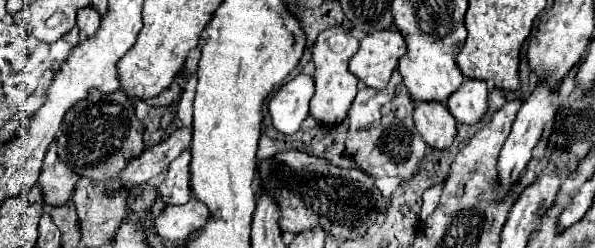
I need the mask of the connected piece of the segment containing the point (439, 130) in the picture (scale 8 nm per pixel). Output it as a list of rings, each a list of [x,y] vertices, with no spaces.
[[[415,104],[415,128],[435,150],[447,150],[457,138],[457,122],[445,104]]]

